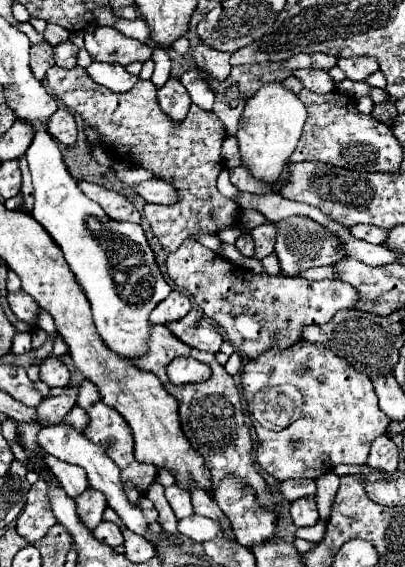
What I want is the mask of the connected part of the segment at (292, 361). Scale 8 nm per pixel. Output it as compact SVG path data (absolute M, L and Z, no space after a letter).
M299 341L293 345L293 349L269 349L267 353L259 355L255 361L249 361L243 371L243 389L247 401L253 401L255 393L269 385L293 385L303 395L301 405L301 417L293 423L289 423L281 431L273 431L263 427L255 421L255 433L259 439L257 447L257 463L275 479L317 479L319 475L331 471L333 467L345 463L345 465L363 465L371 447L371 441L387 431L389 417L377 407L377 395L373 389L373 383L365 373L355 371L345 359L337 357L331 349L323 345L311 345L307 341Z

